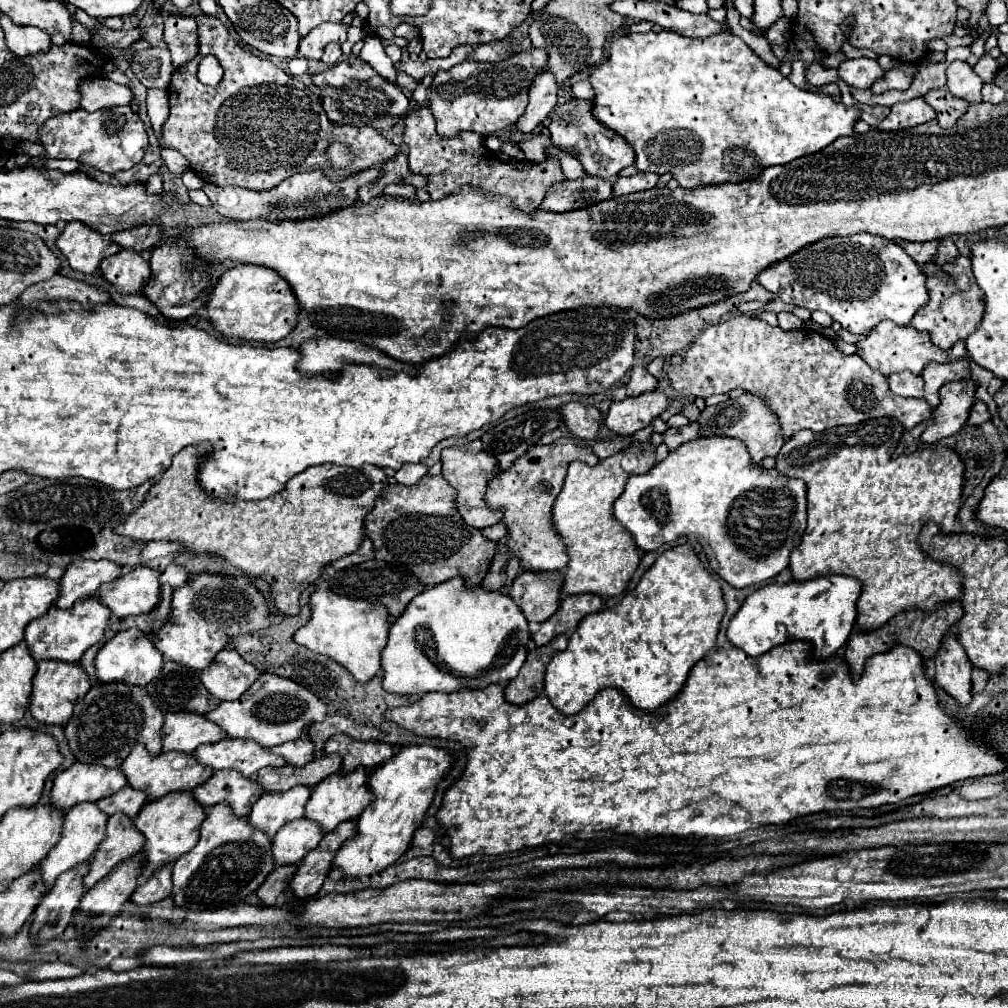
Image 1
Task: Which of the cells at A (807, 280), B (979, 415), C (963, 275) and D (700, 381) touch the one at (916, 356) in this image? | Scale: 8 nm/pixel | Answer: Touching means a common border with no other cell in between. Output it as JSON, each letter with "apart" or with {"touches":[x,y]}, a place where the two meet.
{"A":{"touches":[884,320]},"B":"apart","C":{"touches":[930,338]},"D":{"touches":[871,366]}}

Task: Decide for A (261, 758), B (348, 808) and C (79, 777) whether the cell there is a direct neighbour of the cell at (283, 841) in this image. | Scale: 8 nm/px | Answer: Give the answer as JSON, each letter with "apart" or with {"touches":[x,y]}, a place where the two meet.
{"A":"apart","B":{"touches":[316,823]},"C":"apart"}

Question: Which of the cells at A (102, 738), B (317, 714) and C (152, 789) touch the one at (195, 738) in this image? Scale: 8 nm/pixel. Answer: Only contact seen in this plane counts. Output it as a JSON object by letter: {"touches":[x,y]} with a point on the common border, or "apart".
{"A":{"touches":[161,733]},"B":{"touches":[216,724]},"C":{"touches":[178,751]}}

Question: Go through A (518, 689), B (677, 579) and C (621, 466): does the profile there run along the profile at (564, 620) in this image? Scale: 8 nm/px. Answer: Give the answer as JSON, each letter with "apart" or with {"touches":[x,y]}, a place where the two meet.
{"A":{"touches":[553,639]},"B":{"touches":[584,617]},"C":{"touches":[585,593]}}

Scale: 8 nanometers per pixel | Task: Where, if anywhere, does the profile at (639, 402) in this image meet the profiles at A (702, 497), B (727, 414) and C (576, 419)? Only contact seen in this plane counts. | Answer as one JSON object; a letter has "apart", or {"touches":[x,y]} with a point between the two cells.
{"A":"apart","B":"apart","C":{"touches":[606,426]}}

